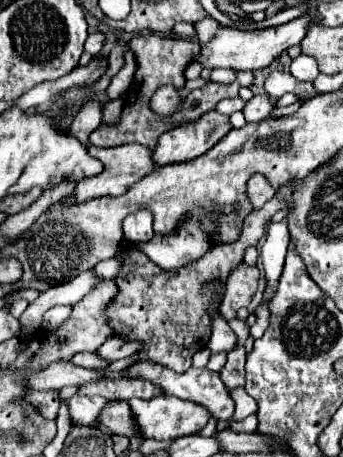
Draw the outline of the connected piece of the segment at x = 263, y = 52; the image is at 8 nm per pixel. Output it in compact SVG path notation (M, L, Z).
M301 16L299 20L291 20L291 24L283 24L283 28L267 28L263 32L243 32L239 28L219 28L215 36L201 46L199 56L195 62L199 62L203 68L231 68L231 70L259 70L269 66L275 58L279 58L281 52L287 48L299 44L309 28L311 16Z

